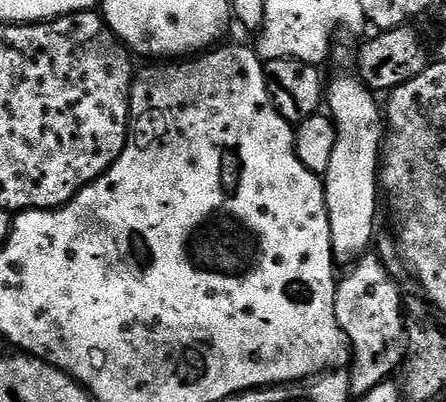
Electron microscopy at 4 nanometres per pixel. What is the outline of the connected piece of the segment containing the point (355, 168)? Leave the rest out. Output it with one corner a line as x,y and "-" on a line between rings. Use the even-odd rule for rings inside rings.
352,72
338,75
326,86
326,106
329,106
327,109
331,120
336,125
336,143
330,168
323,174
322,181
330,220
332,261
340,268
352,267
358,259
369,253
377,237
378,171
386,137
386,122
382,117
381,103
379,106
376,98
377,95

